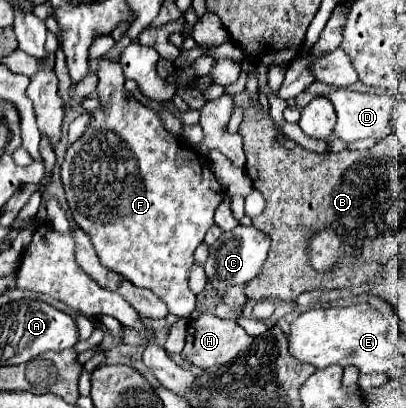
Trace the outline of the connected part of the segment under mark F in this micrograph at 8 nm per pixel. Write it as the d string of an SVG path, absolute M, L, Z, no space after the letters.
M101 60L97 76L99 72L101 80L97 94L105 108L91 114L85 134L67 148L61 166L61 178L73 220L91 238L105 268L119 272L139 288L155 292L167 304L171 314L189 318L195 310L195 294L187 284L193 252L215 224L213 214L225 196L223 188L195 148L183 146L163 128L161 118L139 100L125 98L126 79L117 62Z

